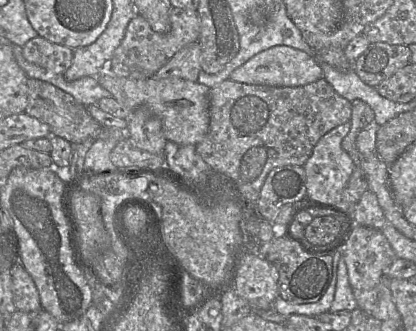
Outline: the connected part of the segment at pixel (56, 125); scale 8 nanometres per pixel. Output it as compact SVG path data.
M29 78L27 90L28 104L25 113L46 123L50 127L50 136L59 136L70 143L109 137L108 127L92 118L84 105L58 87L42 80Z

